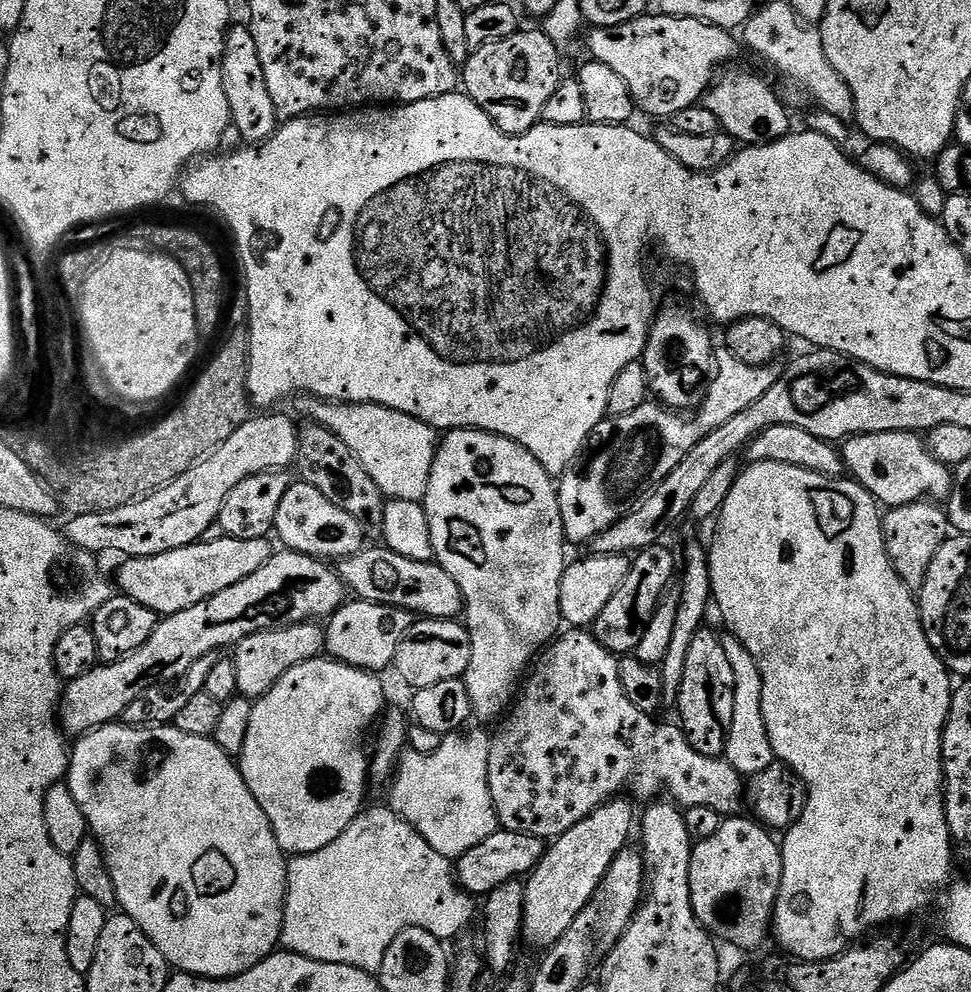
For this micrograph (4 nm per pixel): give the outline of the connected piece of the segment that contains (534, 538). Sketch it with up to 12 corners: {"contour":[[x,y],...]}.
{"contour":[[445,431],[422,505],[458,582],[472,715],[509,711],[562,628],[557,485]]}

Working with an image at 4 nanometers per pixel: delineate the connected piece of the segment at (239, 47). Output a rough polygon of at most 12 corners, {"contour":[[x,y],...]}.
{"contour":[[233,23],[220,59],[233,129],[263,142],[278,117],[247,23]]}

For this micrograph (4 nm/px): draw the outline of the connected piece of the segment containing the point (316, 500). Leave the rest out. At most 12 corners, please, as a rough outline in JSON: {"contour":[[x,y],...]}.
{"contour":[[289,483],[274,536],[287,551],[339,562],[366,547],[354,514]]}

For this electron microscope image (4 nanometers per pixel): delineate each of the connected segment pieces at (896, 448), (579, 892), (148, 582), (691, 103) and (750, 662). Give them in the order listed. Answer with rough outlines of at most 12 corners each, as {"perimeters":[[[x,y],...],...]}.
{"perimeters":[[[915,432],[850,436],[851,479],[885,509],[944,502],[953,469]],[[613,798],[547,845],[527,877],[524,931],[570,930],[634,832]],[[263,540],[123,561],[119,591],[161,617],[250,578]],[[645,14],[593,27],[587,55],[637,109],[697,107],[736,56],[731,31]],[[731,634],[734,718],[724,758],[745,777],[775,763],[758,662]]]}

